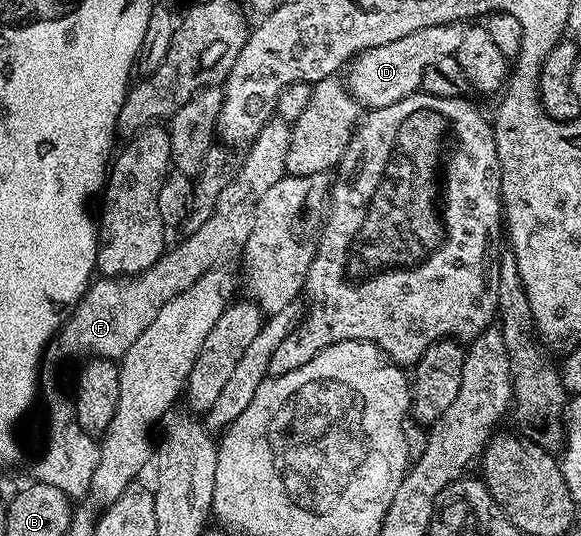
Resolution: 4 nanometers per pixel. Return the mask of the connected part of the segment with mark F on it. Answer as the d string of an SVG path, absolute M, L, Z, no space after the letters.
M272 117L263 126L261 133L257 133L257 137L246 148L247 156L244 159L242 156L233 181L229 181L229 185L225 185L225 189L221 189L221 197L217 197L217 205L213 209L209 221L194 228L190 232L191 236L180 247L175 247L172 251L171 248L164 250L161 258L151 267L130 277L96 278L88 286L86 293L79 298L79 304L64 319L63 326L48 343L39 369L41 403L43 399L43 407L47 410L47 440L44 441L43 452L40 453L39 460L35 463L34 478L38 482L57 485L57 489L61 489L61 493L65 493L67 498L72 501L82 500L91 489L91 474L93 469L97 469L97 461L99 460L99 443L96 440L91 440L94 439L92 432L81 429L81 425L75 420L74 398L68 392L66 395L62 391L63 359L79 359L78 361L86 360L88 357L116 361L122 359L129 349L129 345L133 345L133 341L137 341L137 337L141 337L141 333L145 333L145 328L152 323L153 317L157 317L157 313L161 313L161 308L169 301L173 301L173 297L177 297L177 293L185 293L185 289L189 289L189 285L193 285L193 281L197 281L197 277L201 277L214 267L226 264L228 262L226 259L230 255L238 256L243 250L249 233L253 233L253 209L257 209L257 201L261 197L261 193L265 193L265 189L269 189L269 185L277 185L277 181L283 179L287 170L285 157L290 144L291 123L286 119Z

